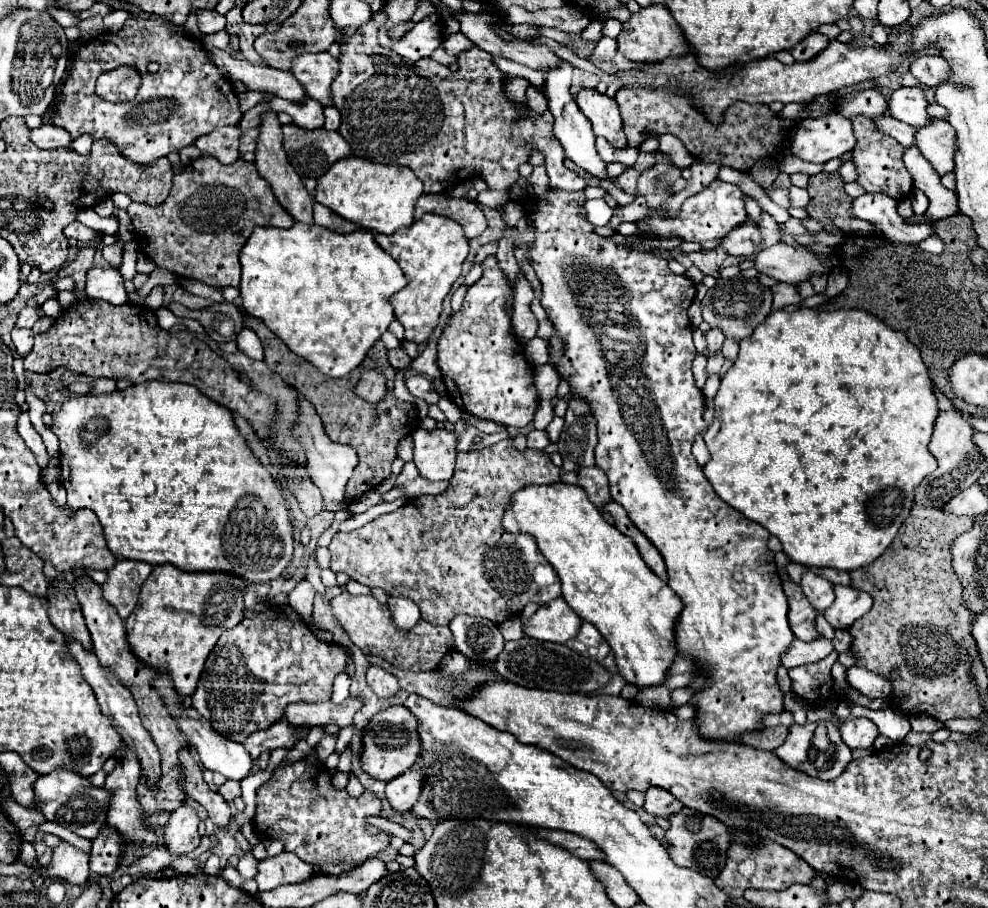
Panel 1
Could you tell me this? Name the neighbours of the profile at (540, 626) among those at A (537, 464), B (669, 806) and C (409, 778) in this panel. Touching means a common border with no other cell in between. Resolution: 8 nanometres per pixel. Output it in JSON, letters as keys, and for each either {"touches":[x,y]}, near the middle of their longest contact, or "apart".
{"A":{"touches":[550,600]},"B":"apart","C":"apart"}

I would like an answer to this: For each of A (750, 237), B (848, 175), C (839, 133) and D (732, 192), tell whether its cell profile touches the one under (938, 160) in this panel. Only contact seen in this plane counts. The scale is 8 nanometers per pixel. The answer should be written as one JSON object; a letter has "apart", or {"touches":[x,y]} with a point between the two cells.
{"A":"apart","B":"apart","C":"apart","D":"apart"}

